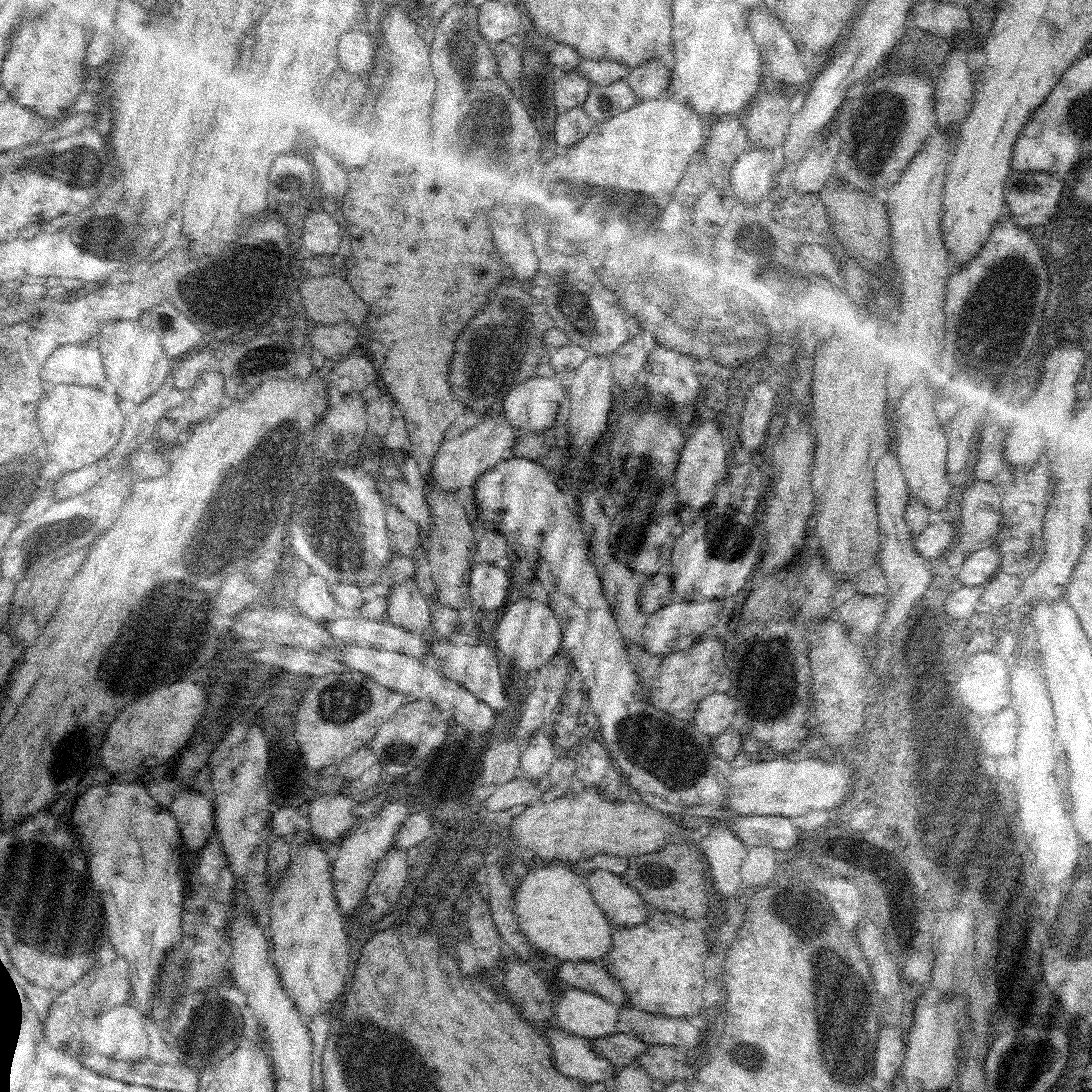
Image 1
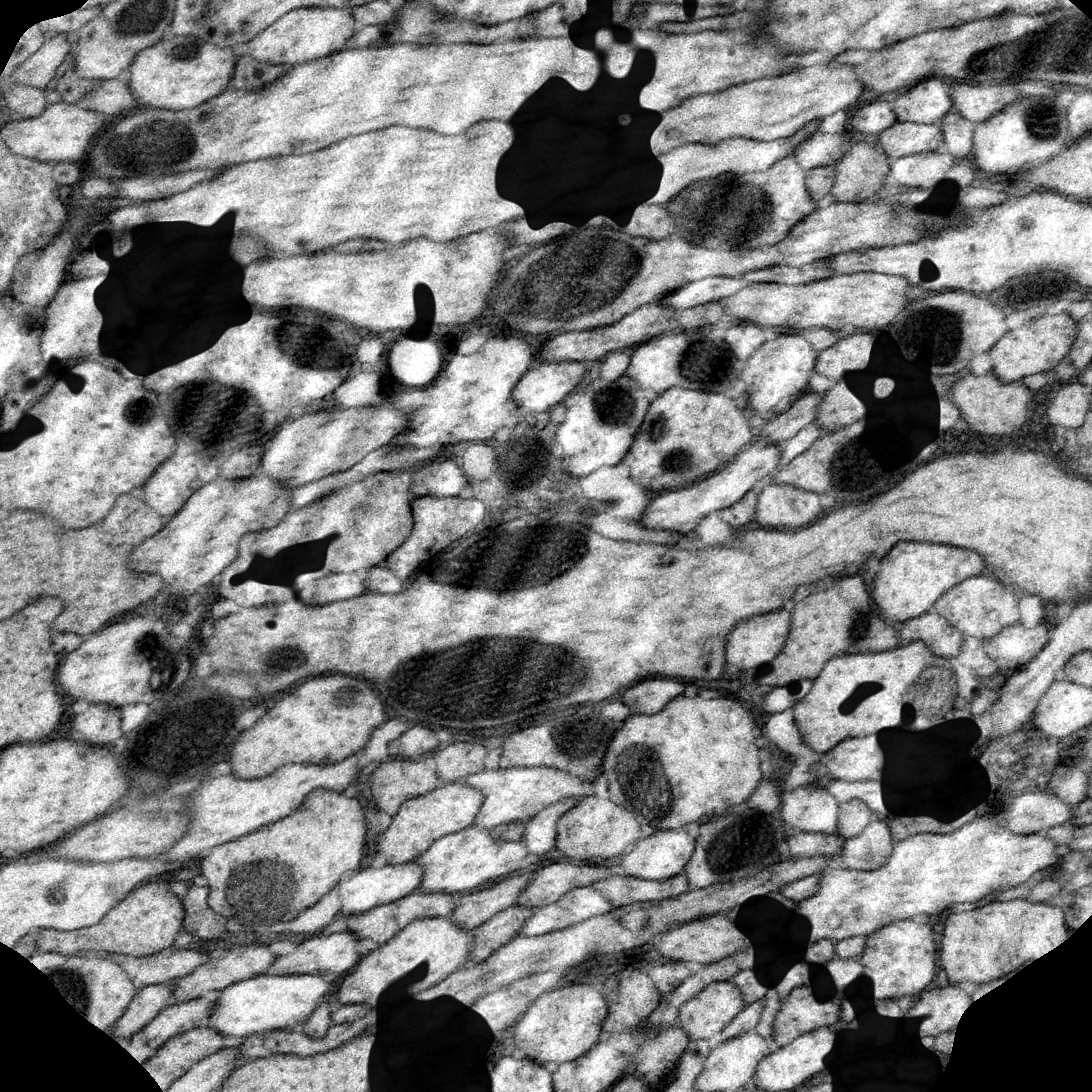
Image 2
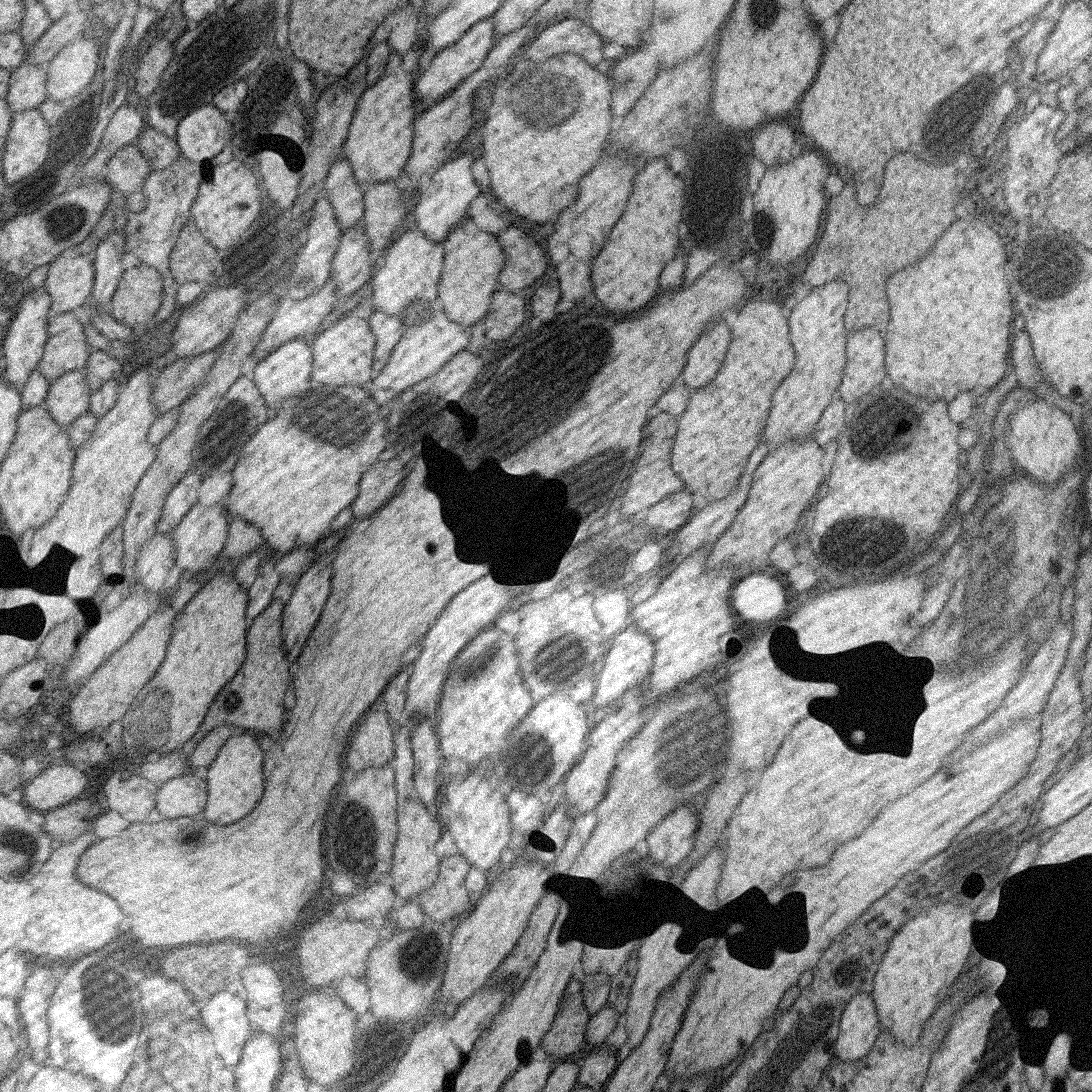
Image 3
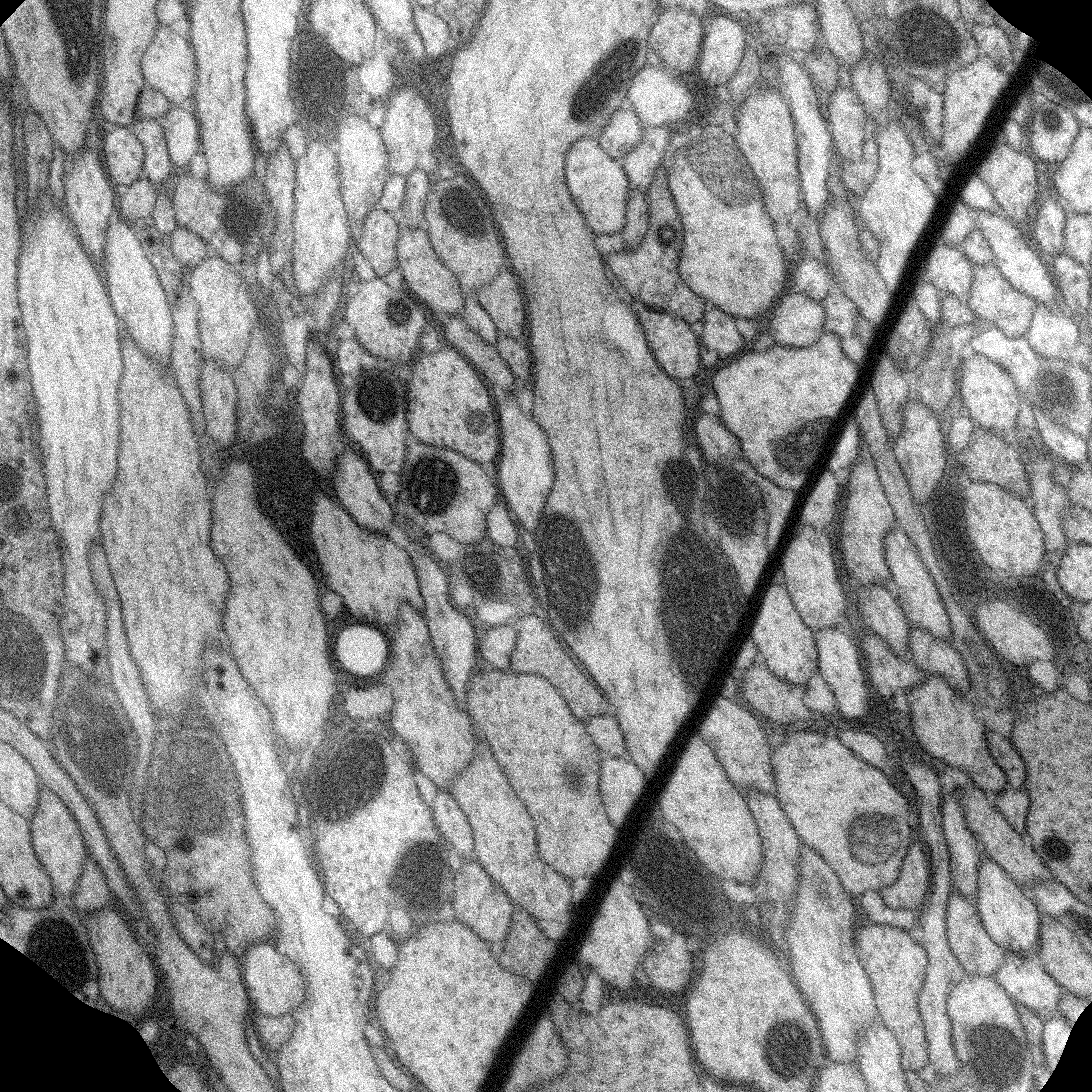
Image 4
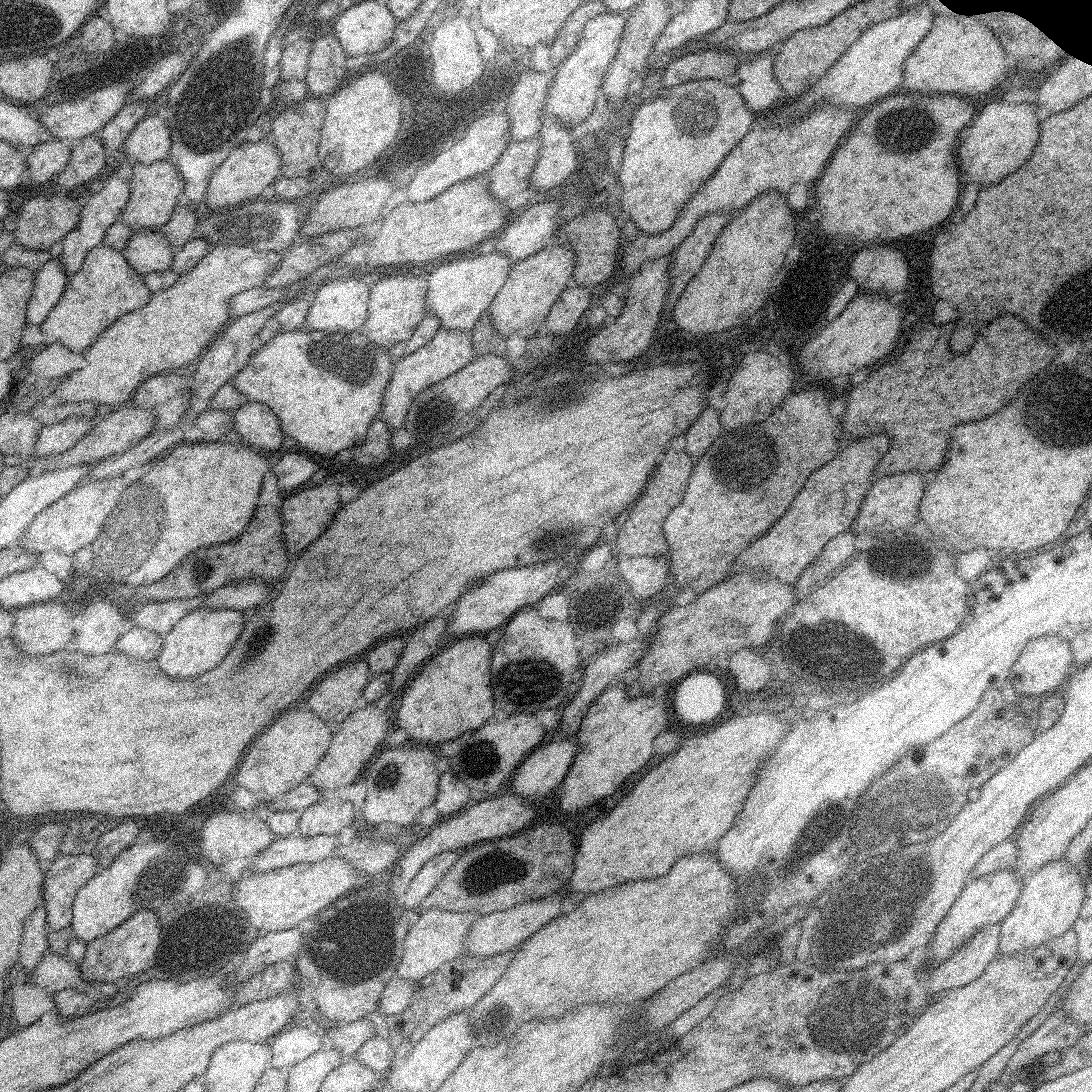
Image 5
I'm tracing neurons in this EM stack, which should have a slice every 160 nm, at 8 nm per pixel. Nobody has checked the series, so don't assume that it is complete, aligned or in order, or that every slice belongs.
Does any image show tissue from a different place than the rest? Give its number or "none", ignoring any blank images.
1

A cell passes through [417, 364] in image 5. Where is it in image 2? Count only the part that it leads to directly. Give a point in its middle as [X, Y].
[519, 793]

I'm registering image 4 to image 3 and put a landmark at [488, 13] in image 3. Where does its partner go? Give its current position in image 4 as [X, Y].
[967, 865]

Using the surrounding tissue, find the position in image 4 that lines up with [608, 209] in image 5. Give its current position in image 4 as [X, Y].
[819, 722]

